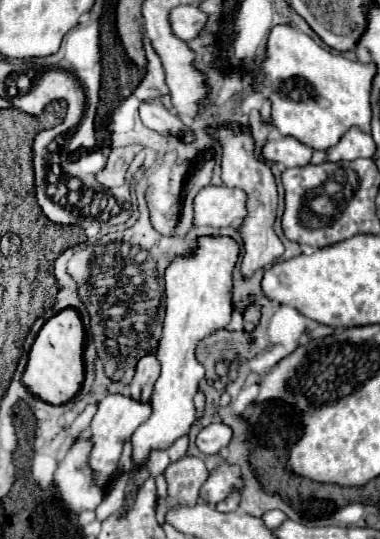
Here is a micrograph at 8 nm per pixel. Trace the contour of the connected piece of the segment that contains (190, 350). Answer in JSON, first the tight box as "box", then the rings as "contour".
{"box":[125,237,239,505],"contour":[[[201,237],[199,247],[189,257],[179,257],[171,263],[165,273],[165,297],[167,315],[163,323],[163,337],[159,341],[157,359],[161,365],[161,375],[155,383],[151,397],[151,417],[133,433],[133,475],[131,475],[131,497],[125,499],[129,505],[147,479],[147,459],[151,451],[167,449],[179,437],[187,435],[195,423],[193,397],[197,393],[199,381],[205,377],[203,365],[195,359],[195,345],[199,339],[207,337],[215,329],[227,327],[231,321],[231,273],[237,263],[239,245],[229,237]]]}

